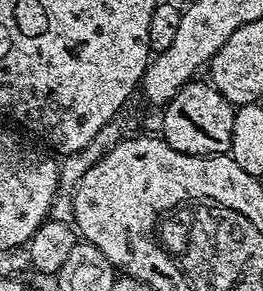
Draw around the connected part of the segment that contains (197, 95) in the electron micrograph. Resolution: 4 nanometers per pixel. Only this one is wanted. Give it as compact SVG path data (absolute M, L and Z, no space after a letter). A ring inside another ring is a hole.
M193 78L183 84L169 104L162 108L162 139L174 150L191 156L219 156L227 153L234 138L236 108L211 82Z

